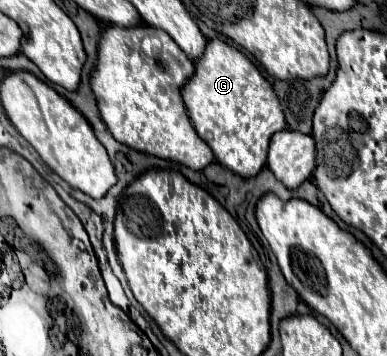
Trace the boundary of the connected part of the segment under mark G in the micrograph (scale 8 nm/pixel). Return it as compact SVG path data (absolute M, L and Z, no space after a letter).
M211 39L203 57L195 61L195 73L183 87L183 101L189 109L189 117L197 135L213 149L217 163L241 177L253 177L263 169L267 161L267 139L271 139L273 133L287 129L285 115L269 81L239 49L221 39Z

